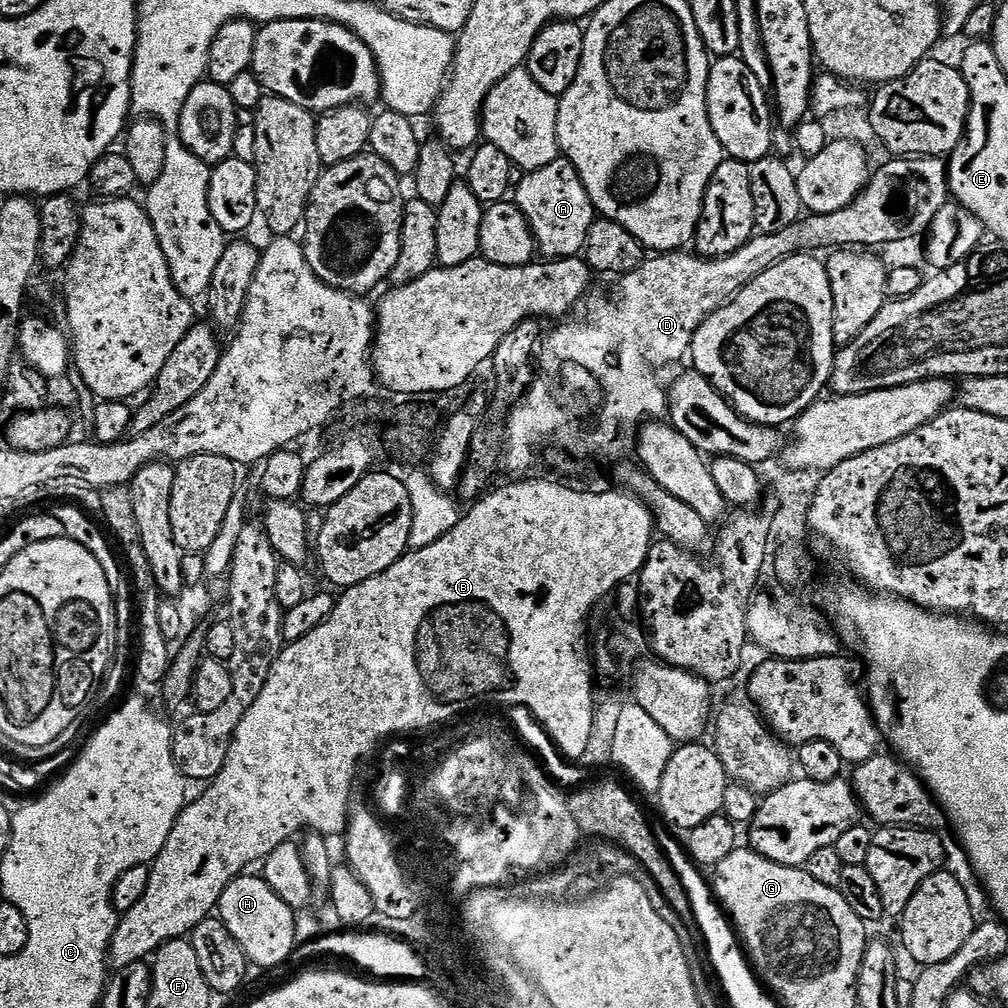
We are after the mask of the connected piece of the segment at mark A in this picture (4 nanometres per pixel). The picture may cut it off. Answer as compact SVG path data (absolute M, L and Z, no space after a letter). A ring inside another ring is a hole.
M557 158L521 177L514 184L514 207L524 215L524 220L531 228L539 255L544 258L575 257L584 247L594 219L594 209L572 164Z

